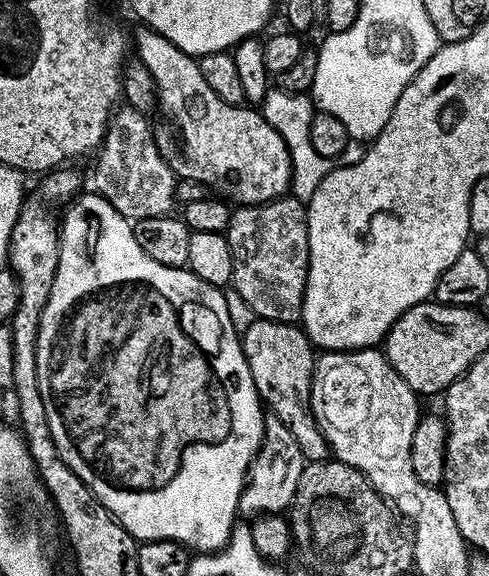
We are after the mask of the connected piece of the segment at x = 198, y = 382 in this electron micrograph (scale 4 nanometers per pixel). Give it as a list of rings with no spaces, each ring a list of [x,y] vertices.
[[[83,194],[72,200],[69,207],[64,211],[68,212],[61,216],[57,278],[53,282],[53,290],[49,294],[49,302],[45,306],[45,314],[41,314],[41,326],[39,327],[39,337],[37,338],[37,386],[40,388],[41,401],[44,402],[49,433],[52,434],[52,440],[56,444],[56,449],[59,451],[59,456],[64,460],[65,466],[89,488],[100,503],[118,520],[120,526],[131,536],[134,536],[137,541],[176,540],[178,544],[184,545],[199,554],[216,553],[223,548],[231,536],[232,527],[237,520],[239,496],[243,493],[243,482],[247,478],[247,468],[251,465],[251,459],[255,456],[259,443],[263,441],[265,408],[259,399],[257,390],[253,386],[253,374],[249,374],[249,362],[245,362],[241,336],[234,332],[233,324],[229,320],[228,307],[223,297],[224,289],[215,288],[209,282],[201,282],[201,278],[194,276],[187,268],[170,268],[169,266],[161,266],[161,262],[153,262],[153,258],[149,258],[145,254],[145,250],[141,250],[141,246],[137,246],[137,238],[135,237],[132,221],[126,220],[105,197],[98,194],[90,195],[86,196],[86,194]]]

